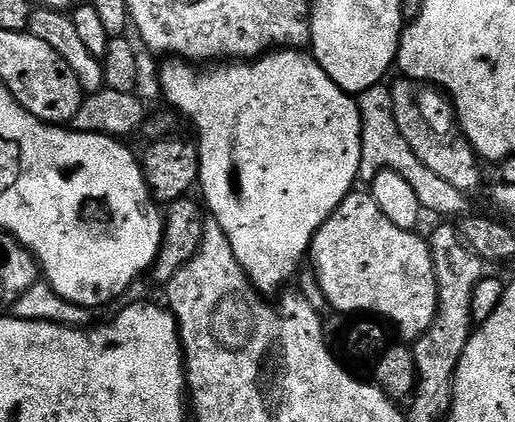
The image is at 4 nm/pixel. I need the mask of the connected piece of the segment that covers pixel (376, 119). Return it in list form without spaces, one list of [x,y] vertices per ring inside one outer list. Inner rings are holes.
[[[384,83],[371,86],[366,92],[356,97],[357,108],[361,111],[361,175],[360,179],[365,182],[372,182],[381,172],[394,172],[399,174],[411,186],[415,198],[419,201],[426,213],[434,212],[437,218],[456,217],[457,199],[459,193],[444,178],[429,170],[412,153],[411,146],[399,132],[396,125],[395,114],[393,113],[392,94]]]

